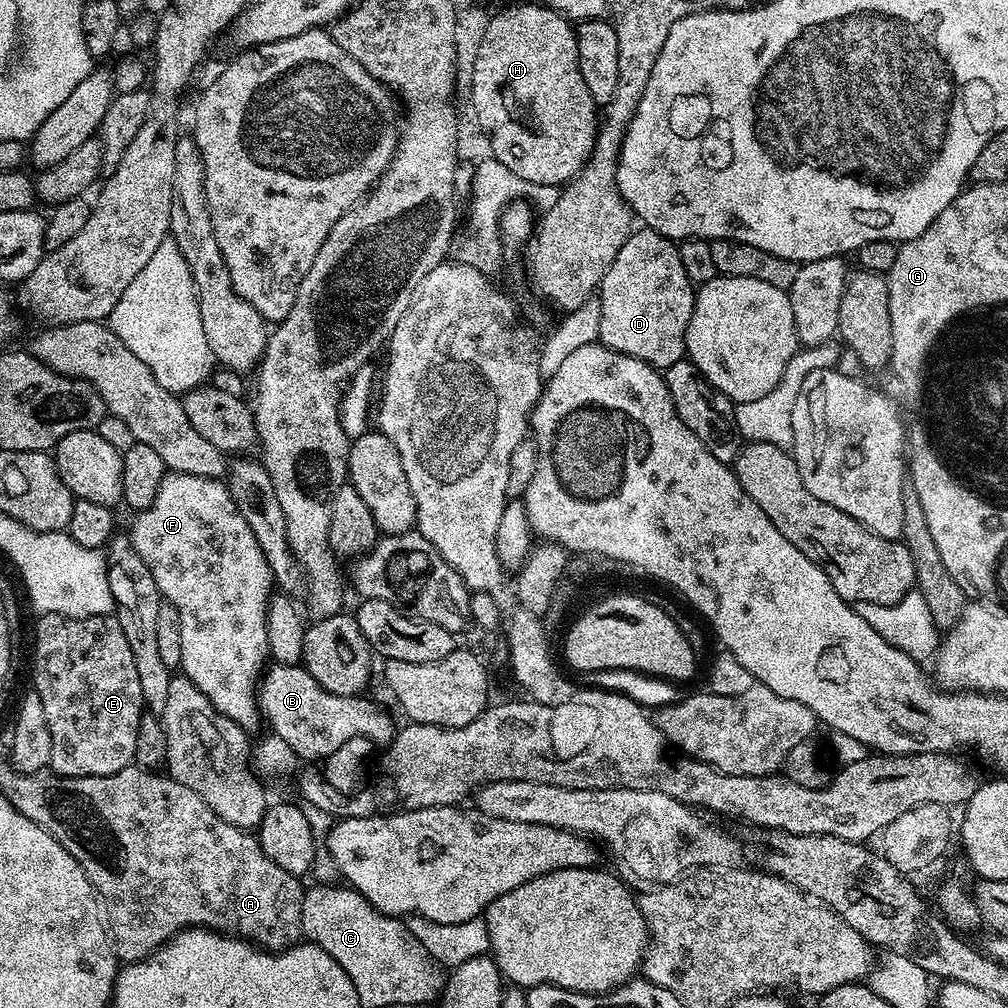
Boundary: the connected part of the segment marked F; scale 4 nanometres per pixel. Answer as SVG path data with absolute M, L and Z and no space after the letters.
M168 470L165 471L164 477L162 478L162 486L158 486L158 494L154 494L154 502L150 502L150 506L139 509L139 511L137 511L133 516L136 517L134 517L132 520L132 532L130 531L130 539L132 545L134 546L134 550L138 550L138 558L142 558L142 562L146 562L146 566L150 566L150 574L154 574L154 582L158 586L161 597L163 597L167 604L174 606L174 610L178 610L178 618L182 622L182 662L180 663L180 668L182 669L183 675L188 676L190 678L190 682L194 682L194 686L198 686L198 690L202 690L202 694L206 694L206 698L210 698L210 702L219 710L219 712L222 713L223 716L230 718L238 726L242 726L245 732L249 734L255 733L255 728L258 727L259 724L262 724L258 685L266 671L266 665L270 660L268 654L268 639L266 638L266 614L268 613L268 602L274 595L274 581L272 579L272 571L270 570L270 566L266 562L266 554L262 554L262 546L258 546L258 538L254 538L254 533L250 530L250 526L246 526L246 518L242 518L242 514L238 510L238 506L232 497L232 491L229 490L227 483L220 478L211 480L205 476L199 476L198 474L182 474L181 472Z

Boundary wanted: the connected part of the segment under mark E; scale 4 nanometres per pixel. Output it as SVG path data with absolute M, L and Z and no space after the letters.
M45 612L36 624L36 657L32 660L32 680L38 698L42 698L42 710L46 710L46 726L50 726L50 768L57 776L113 776L129 767L136 759L136 743L138 742L138 722L145 715L142 686L138 682L138 670L134 667L134 654L130 654L130 642L126 642L126 634L122 634L122 626L115 615L91 616L90 618L70 618L59 616L53 612Z

